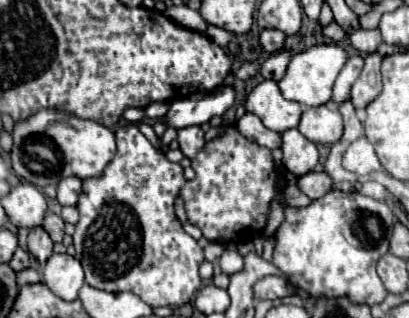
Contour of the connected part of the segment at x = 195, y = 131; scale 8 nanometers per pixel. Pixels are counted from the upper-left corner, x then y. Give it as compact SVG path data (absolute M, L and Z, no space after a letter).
M188 126L184 130L178 130L178 144L180 144L182 154L192 160L206 144L202 128L200 126Z

